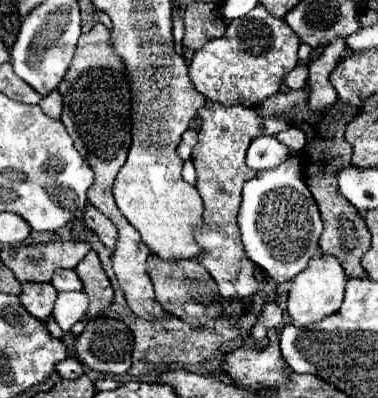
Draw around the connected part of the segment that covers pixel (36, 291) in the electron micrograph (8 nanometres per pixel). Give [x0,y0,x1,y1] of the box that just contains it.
[20,284,58,322]

